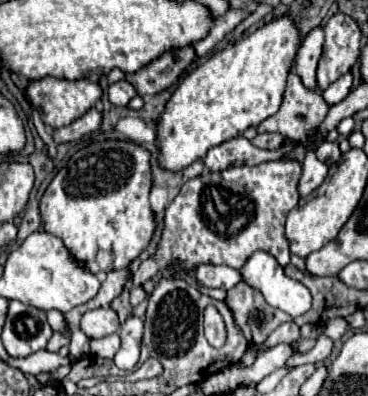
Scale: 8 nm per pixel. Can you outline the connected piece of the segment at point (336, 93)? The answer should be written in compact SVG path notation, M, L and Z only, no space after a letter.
M348 73L348 75L342 75L336 83L332 83L326 91L322 91L322 97L324 97L324 101L332 107L332 105L336 105L338 101L342 101L348 93L350 93L350 85L352 85L352 75Z

